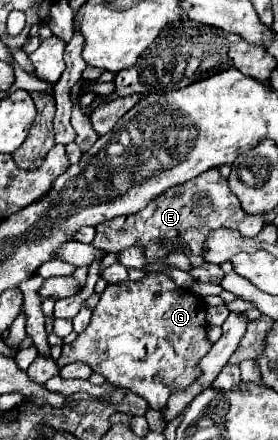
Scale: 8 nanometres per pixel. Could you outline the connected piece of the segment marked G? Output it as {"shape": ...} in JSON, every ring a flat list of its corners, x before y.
{"shape":[[147,274,141,282,109,284,97,302,89,326,77,336,75,342,63,346,57,366,63,368,71,362,85,362,107,378,107,382,125,386,127,390,139,394,149,402,153,410,163,410,171,390,189,380,189,368,197,368,197,362,211,350,211,342,205,338,207,320,205,320,205,302,203,298,191,294,189,290,179,288,165,274]]}

